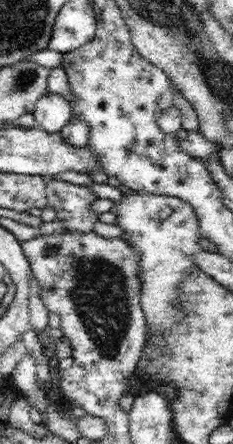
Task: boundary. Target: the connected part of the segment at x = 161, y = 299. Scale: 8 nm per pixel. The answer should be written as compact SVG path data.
M135 192L124 197L122 204L114 203L112 210L116 210L116 223L121 225L133 239L133 245L142 252L140 273L144 284L142 308L147 321L156 329L166 327L172 323L172 291L174 285L184 277L184 269L193 265L190 253L201 249L197 239L198 220L195 209L179 197L167 195L152 195Z

